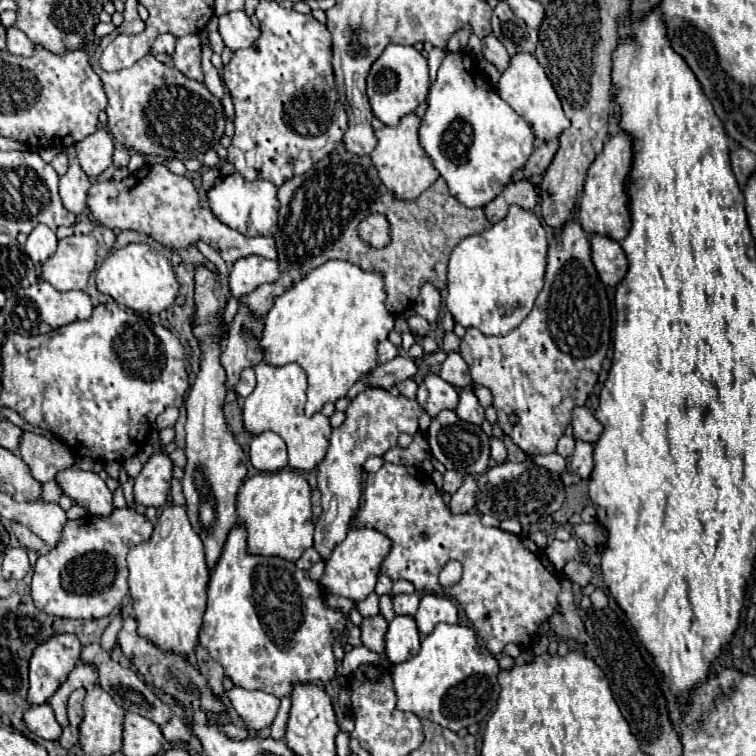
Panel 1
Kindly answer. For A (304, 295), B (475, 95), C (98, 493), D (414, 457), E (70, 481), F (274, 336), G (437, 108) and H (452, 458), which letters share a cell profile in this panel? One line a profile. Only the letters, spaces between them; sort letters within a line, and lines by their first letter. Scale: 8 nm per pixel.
A F
B G
C E
D
H

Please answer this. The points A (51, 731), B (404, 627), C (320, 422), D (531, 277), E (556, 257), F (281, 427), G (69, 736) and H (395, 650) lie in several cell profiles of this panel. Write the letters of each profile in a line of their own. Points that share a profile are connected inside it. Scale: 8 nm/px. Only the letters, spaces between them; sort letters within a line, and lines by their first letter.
A
B H
C F
D
E
G

